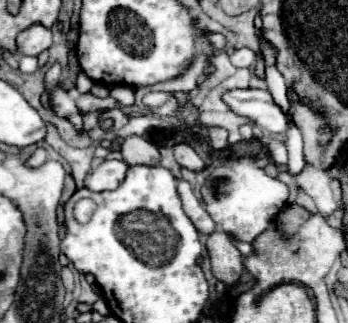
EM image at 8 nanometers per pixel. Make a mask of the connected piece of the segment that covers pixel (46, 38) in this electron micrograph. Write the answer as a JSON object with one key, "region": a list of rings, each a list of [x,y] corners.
{"region":[[[42,24],[22,30],[16,38],[16,52],[22,56],[38,56],[52,46],[52,32]]]}

